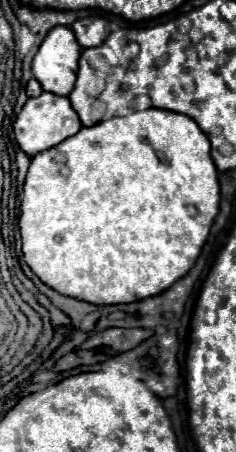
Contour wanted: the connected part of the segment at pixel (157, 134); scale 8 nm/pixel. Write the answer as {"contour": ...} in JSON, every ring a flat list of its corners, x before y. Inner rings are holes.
{"contour":[[160,108,140,110,122,118,116,116,96,126,82,128,78,134,70,136,70,140,64,140,62,144,50,148,50,152,40,152,38,156,32,158,26,174,26,182,24,182,22,204,20,204,22,212,18,220,24,260,44,284,48,284,50,288,54,288,64,296,72,296,98,306,138,302,170,288,178,278,182,278,194,266,208,238,210,226,218,214,218,206,220,206,220,186,218,186,218,170,210,156,210,142,190,116,176,114,170,110,160,110]]}

